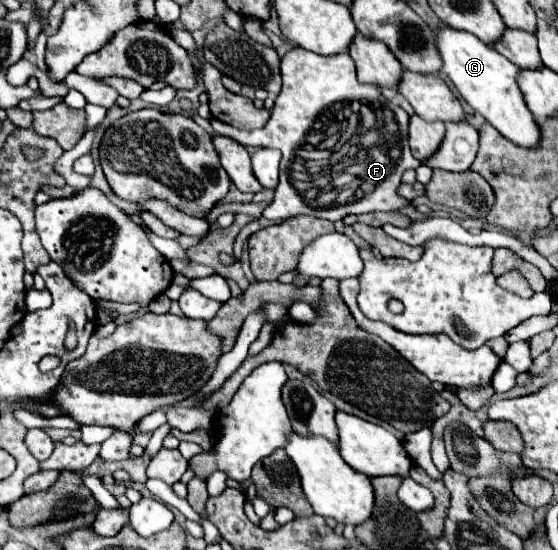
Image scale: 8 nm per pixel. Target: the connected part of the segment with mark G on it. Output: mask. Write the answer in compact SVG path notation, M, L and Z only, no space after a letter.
M444 27L438 33L438 51L444 61L442 71L452 79L458 93L476 113L480 113L490 125L494 125L506 139L524 149L534 149L540 143L540 125L528 109L524 93L518 85L518 77L522 71L520 67L510 63L496 49L484 45L478 37L450 27Z

